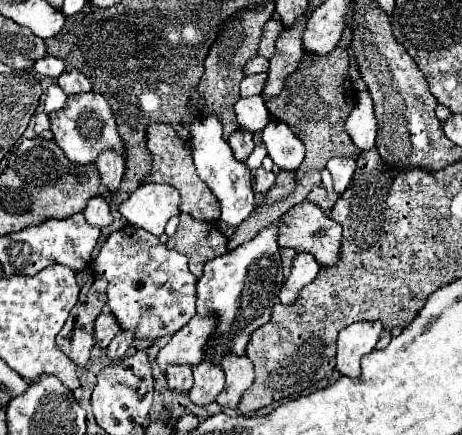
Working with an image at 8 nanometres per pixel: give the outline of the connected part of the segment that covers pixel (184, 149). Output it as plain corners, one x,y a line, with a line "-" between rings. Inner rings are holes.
153,123
147,129
147,147
153,153
153,171
149,173
145,183
169,183
173,185
181,197
183,197
183,211
189,213
191,217
195,217
197,221
217,221
219,219
219,203
215,199
215,195
209,191
209,187
199,179
195,165
193,165
193,157
191,157
191,149
189,145
175,133
175,129
167,123

